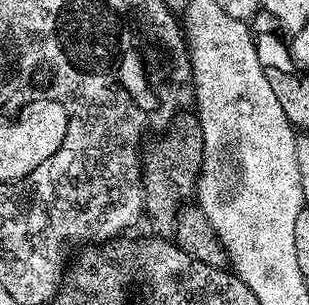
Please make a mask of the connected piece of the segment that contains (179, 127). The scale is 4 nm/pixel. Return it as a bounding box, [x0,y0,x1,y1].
[142,114,202,238]

